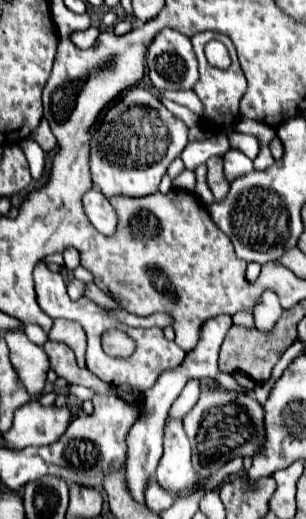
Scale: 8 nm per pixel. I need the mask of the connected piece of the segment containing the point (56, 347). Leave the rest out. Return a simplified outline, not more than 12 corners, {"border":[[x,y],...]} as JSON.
{"border":[[57,341],[43,349],[51,359],[51,369],[69,383],[85,385],[97,393],[111,395],[113,387],[81,371],[75,353]]}

